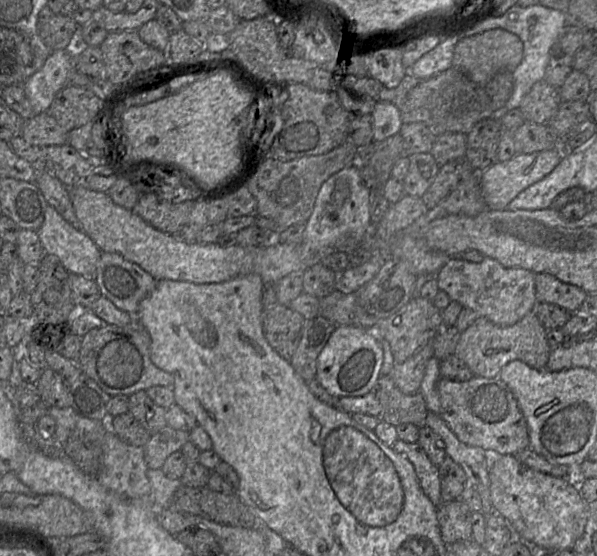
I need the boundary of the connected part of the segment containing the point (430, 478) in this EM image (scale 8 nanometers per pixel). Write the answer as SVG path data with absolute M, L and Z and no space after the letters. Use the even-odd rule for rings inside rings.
M398 438L392 448L411 462L423 492L435 506L440 506L443 501L438 467L430 461L418 441L407 443Z

